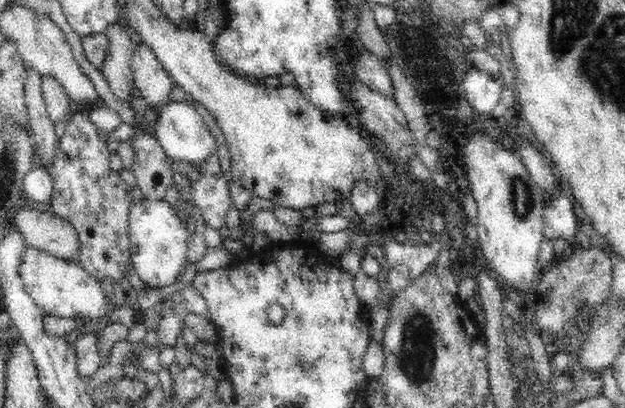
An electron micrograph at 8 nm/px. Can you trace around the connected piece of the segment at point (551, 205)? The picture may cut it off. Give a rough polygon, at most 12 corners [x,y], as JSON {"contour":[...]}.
{"contour":[[545,195],[544,236],[564,237],[573,245],[577,231],[573,205],[567,197]]}

